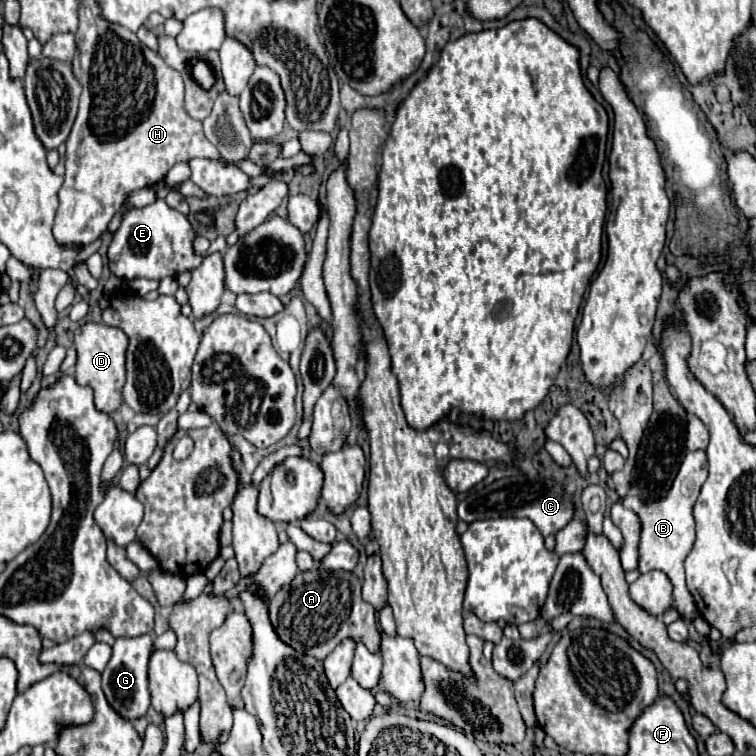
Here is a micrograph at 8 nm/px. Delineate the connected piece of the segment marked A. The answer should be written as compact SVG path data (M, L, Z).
M299 571L295 579L269 601L269 619L277 637L297 653L323 661L345 637L357 637L371 653L379 653L381 635L375 625L375 611L367 603L363 611L361 579L351 571Z

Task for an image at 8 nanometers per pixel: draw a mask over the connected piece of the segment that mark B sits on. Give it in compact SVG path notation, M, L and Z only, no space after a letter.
M699 451L687 453L687 457L681 463L679 473L675 475L669 491L655 499L655 501L645 501L635 495L623 497L623 507L631 509L637 513L641 521L641 537L639 537L639 571L647 573L653 569L661 569L667 573L667 577L673 583L673 595L675 595L675 605L679 613L685 613L689 619L695 619L697 607L693 605L693 597L685 585L685 569L683 561L693 549L695 541L695 521L693 521L693 505L699 497L701 485L705 483L707 477L707 465L705 465L705 455L701 457Z

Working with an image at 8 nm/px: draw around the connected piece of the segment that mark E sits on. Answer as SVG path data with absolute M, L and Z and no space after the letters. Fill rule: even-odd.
M163 199L141 207L141 209L125 209L121 227L113 233L107 259L109 269L115 277L123 281L133 281L139 277L147 279L163 279L177 277L183 271L197 269L203 257L193 253L195 233L187 221L187 217L175 209L171 209Z

